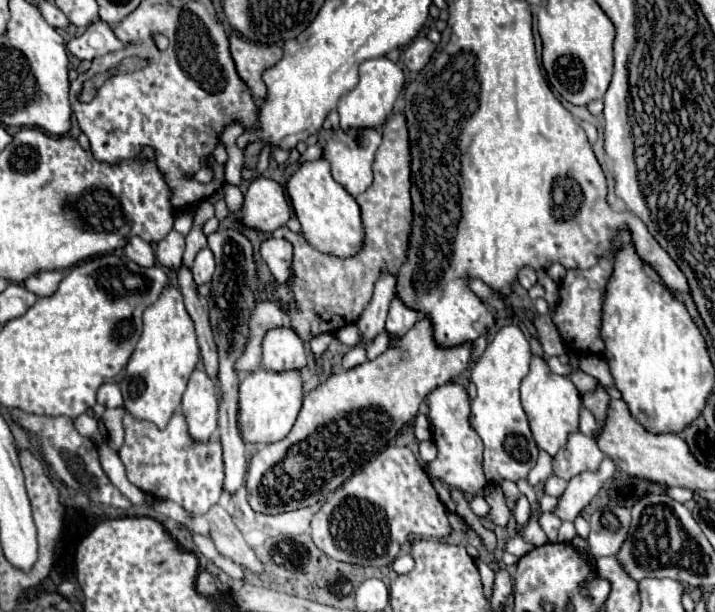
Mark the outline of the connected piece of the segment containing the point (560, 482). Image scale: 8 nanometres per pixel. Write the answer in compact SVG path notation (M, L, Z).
M550 475L546 481L544 481L544 493L546 495L552 495L552 497L560 497L562 493L564 493L564 489L566 489L566 481L564 479L560 479L560 477L556 477L556 475Z

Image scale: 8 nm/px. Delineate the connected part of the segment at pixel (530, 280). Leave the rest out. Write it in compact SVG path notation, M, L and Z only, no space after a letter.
M532 267L520 269L520 273L518 273L518 283L520 283L524 289L530 289L530 287L536 283L536 271L534 271Z

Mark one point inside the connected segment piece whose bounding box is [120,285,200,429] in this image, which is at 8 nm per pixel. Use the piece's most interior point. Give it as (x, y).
(167, 352)

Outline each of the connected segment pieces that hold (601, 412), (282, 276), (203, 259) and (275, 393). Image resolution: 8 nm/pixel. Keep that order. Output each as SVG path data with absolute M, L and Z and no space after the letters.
M598 385L594 391L588 391L582 395L582 405L596 417L598 427L604 427L604 421L608 417L608 403L610 403L610 395L606 393L606 389L602 385Z
M266 239L260 247L262 259L268 263L272 275L280 285L286 285L292 277L292 243L286 239Z
M204 247L204 249L196 255L194 265L192 265L192 275L194 275L196 285L210 281L212 273L214 273L214 255L212 255L212 251L210 251L208 247Z
M256 369L252 373L246 373L240 381L240 435L244 441L250 443L274 443L288 435L292 429L300 407L302 407L302 371L290 369L290 371L268 371L268 369Z

